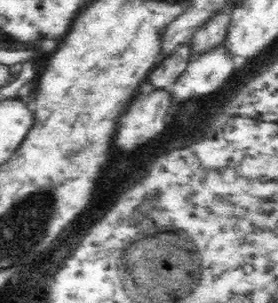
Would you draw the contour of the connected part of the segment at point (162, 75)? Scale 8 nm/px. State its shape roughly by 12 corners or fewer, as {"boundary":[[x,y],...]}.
{"boundary":[[187,43],[169,54],[146,81],[170,93],[190,60]]}

